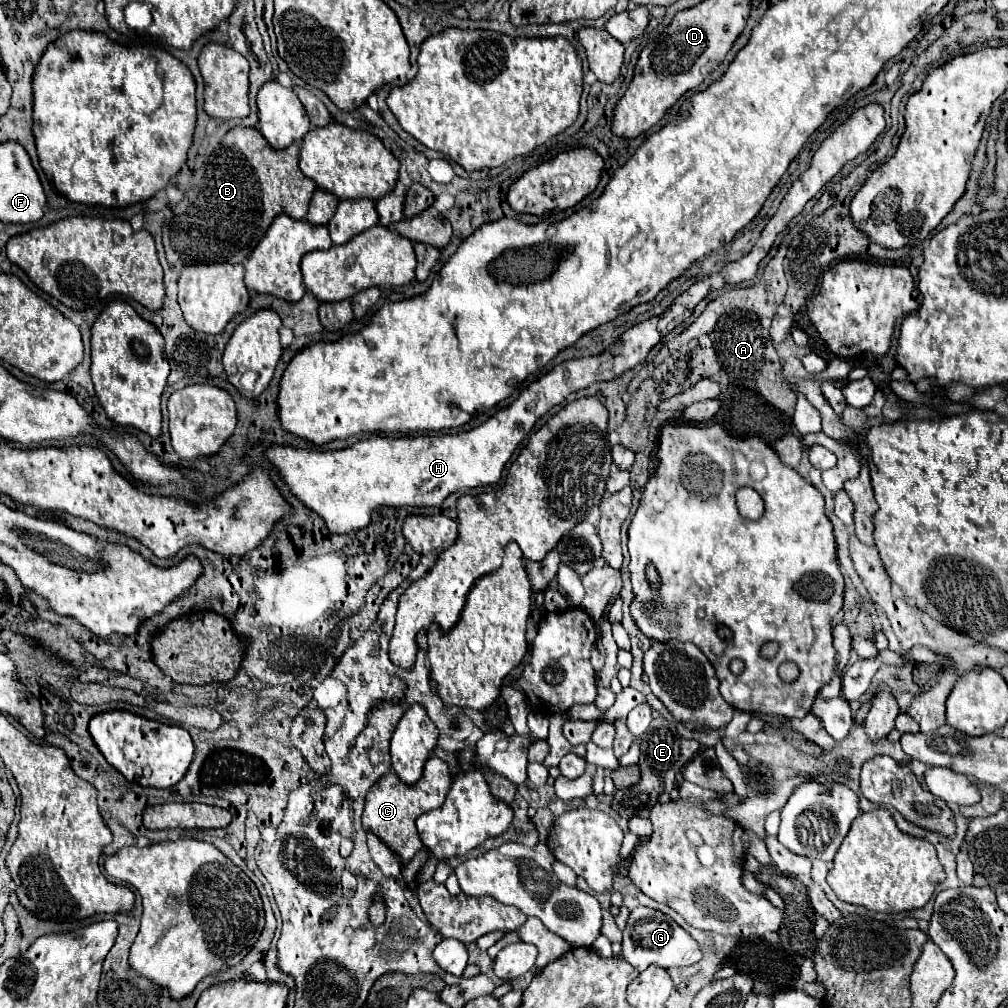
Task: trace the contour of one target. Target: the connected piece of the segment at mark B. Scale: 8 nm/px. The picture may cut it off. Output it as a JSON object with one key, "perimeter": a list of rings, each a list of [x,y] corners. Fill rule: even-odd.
{"perimeter":[[[232,127],[220,145],[212,151],[206,173],[202,181],[186,191],[184,199],[172,207],[172,217],[162,223],[162,243],[166,251],[166,259],[170,265],[206,265],[206,263],[240,263],[244,265],[264,237],[266,229],[278,215],[288,215],[292,219],[304,219],[308,211],[308,203],[316,189],[314,181],[304,177],[298,167],[298,151],[300,147],[292,143],[286,149],[272,149],[264,135],[254,127]]]}

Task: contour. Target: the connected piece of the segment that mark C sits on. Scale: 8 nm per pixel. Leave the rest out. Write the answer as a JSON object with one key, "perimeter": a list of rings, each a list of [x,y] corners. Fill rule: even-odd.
{"perimeter":[[[430,757],[424,767],[424,775],[418,783],[406,785],[400,781],[396,773],[382,775],[376,785],[366,795],[366,809],[364,809],[364,829],[374,831],[404,863],[408,863],[422,847],[422,841],[416,833],[416,817],[420,813],[426,813],[428,809],[440,807],[452,787],[452,773],[448,769],[448,763],[444,763],[440,757]]]}

